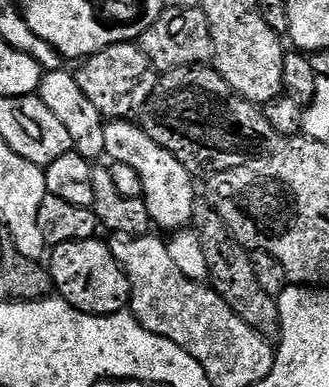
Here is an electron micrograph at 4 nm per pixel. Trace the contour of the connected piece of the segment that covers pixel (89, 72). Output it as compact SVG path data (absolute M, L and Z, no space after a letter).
M133 42L112 44L85 59L79 66L82 67L76 70L76 77L80 92L92 100L96 112L100 112L106 120L130 120L141 115L158 87L158 71L148 56L144 56L141 45Z

